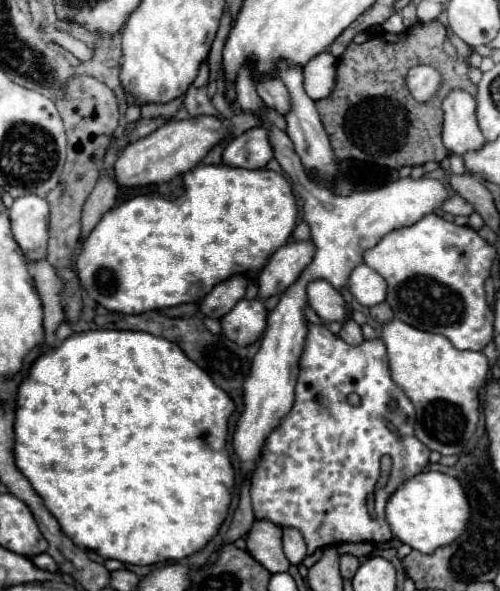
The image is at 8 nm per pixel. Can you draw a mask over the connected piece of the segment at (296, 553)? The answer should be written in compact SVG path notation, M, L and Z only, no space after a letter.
M283 528L283 550L291 564L301 564L307 556L307 546L297 528Z

